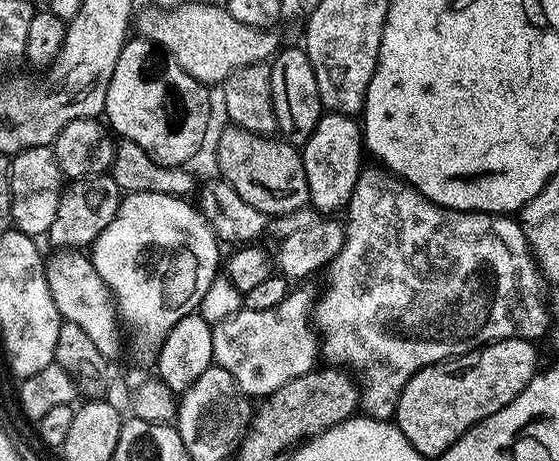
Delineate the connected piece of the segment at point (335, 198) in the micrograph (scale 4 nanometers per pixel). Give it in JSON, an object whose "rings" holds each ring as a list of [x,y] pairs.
{"rings":[[[340,113],[320,115],[313,133],[302,144],[301,154],[305,177],[309,181],[310,204],[319,213],[335,213],[338,207],[346,208],[351,202],[355,186],[359,184],[359,166],[365,156],[365,144],[360,124],[352,116]]]}

